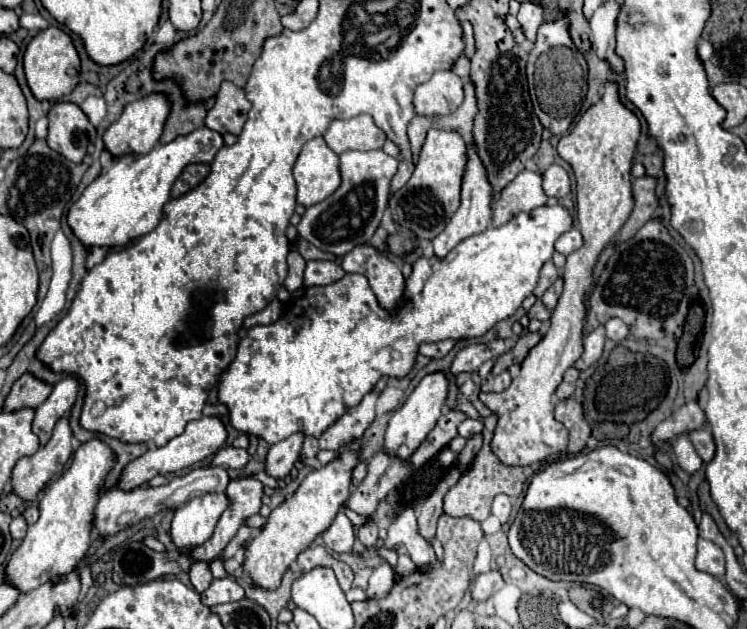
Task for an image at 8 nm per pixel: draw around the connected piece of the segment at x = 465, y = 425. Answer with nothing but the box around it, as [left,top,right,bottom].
[457,418,483,438]

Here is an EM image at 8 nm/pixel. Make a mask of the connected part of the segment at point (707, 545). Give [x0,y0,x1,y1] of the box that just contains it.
[695,538,725,576]

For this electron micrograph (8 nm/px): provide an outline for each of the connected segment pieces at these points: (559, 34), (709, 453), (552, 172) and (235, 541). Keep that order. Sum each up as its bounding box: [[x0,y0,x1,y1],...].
[[527,12,587,134],[689,430,717,464],[543,164,571,198],[222,525,252,562]]

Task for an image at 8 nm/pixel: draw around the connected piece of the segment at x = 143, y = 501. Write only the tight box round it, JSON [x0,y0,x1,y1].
[93,466,229,538]

